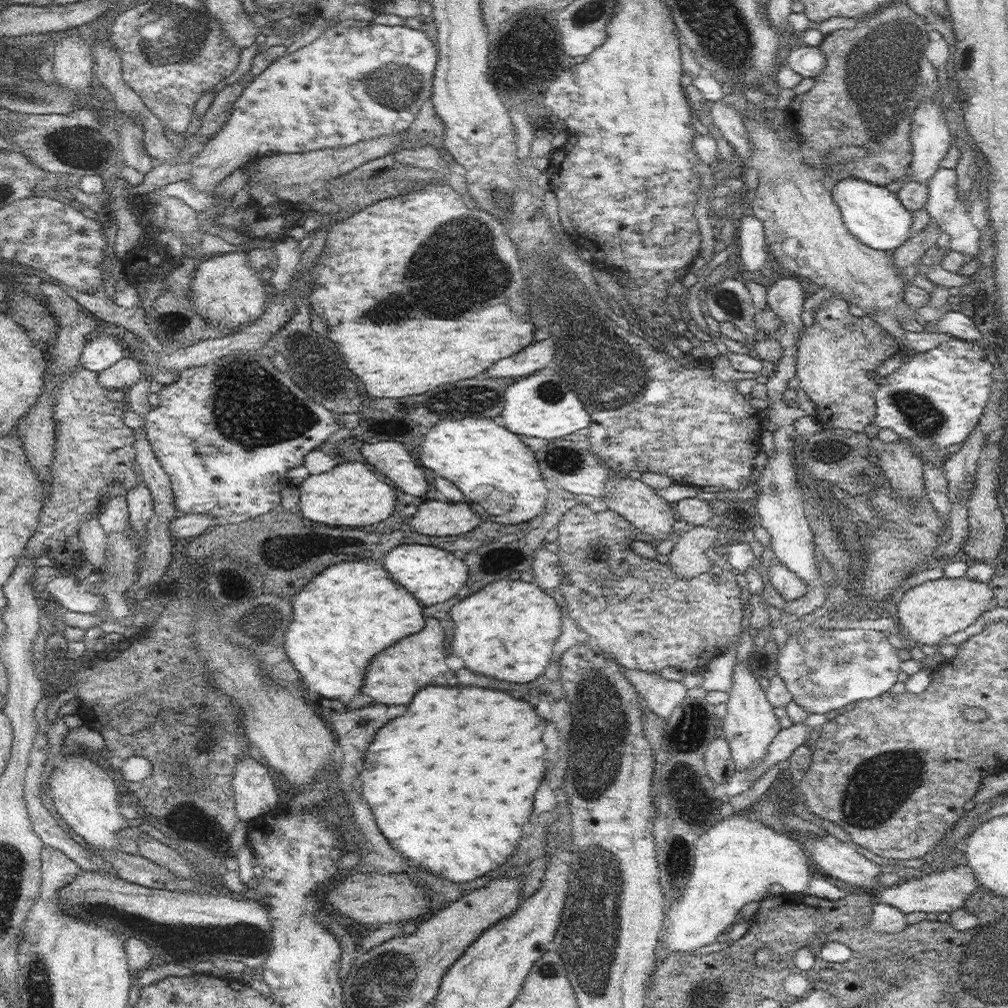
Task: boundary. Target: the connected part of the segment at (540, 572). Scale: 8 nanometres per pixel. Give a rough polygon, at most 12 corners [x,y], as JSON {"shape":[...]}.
{"shape":[[537,550],[532,574],[542,590],[560,589],[564,570],[556,550]]}

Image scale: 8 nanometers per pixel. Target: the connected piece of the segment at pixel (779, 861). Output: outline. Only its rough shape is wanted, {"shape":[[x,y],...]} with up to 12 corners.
{"shape":[[745,811],[694,845],[662,958],[728,932],[772,883],[812,878],[801,839]]}

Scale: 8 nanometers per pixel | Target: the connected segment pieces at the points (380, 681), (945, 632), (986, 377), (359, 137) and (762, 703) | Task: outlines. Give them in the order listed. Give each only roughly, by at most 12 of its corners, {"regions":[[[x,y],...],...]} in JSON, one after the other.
{"regions":[[[444,630],[422,632],[382,650],[366,668],[362,694],[408,704],[450,670]],[[930,580],[897,605],[901,628],[937,647],[994,605],[988,583]],[[950,340],[886,375],[872,424],[949,453],[991,398],[982,343]],[[336,20],[245,86],[192,158],[211,194],[268,150],[408,133],[437,42]],[[737,663],[720,725],[735,772],[766,758],[781,726],[748,668]]]}

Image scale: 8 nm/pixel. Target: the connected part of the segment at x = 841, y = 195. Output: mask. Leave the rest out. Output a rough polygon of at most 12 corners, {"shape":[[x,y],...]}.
{"shape":[[830,185],[844,224],[866,246],[893,252],[914,212],[888,188]]}

